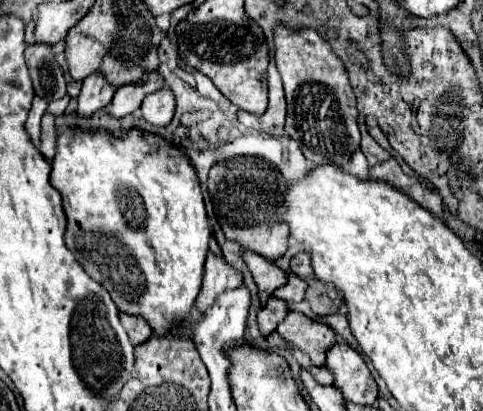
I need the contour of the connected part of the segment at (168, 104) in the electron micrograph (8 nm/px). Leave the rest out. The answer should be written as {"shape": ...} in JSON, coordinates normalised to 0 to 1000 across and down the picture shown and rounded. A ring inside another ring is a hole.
{"shape":[[[337,212],[333,221],[313,226],[313,231],[304,231],[304,241],[296,241],[292,280],[313,304],[325,304],[325,309],[350,304],[358,290],[358,275],[362,275],[362,231],[346,212]]]}

